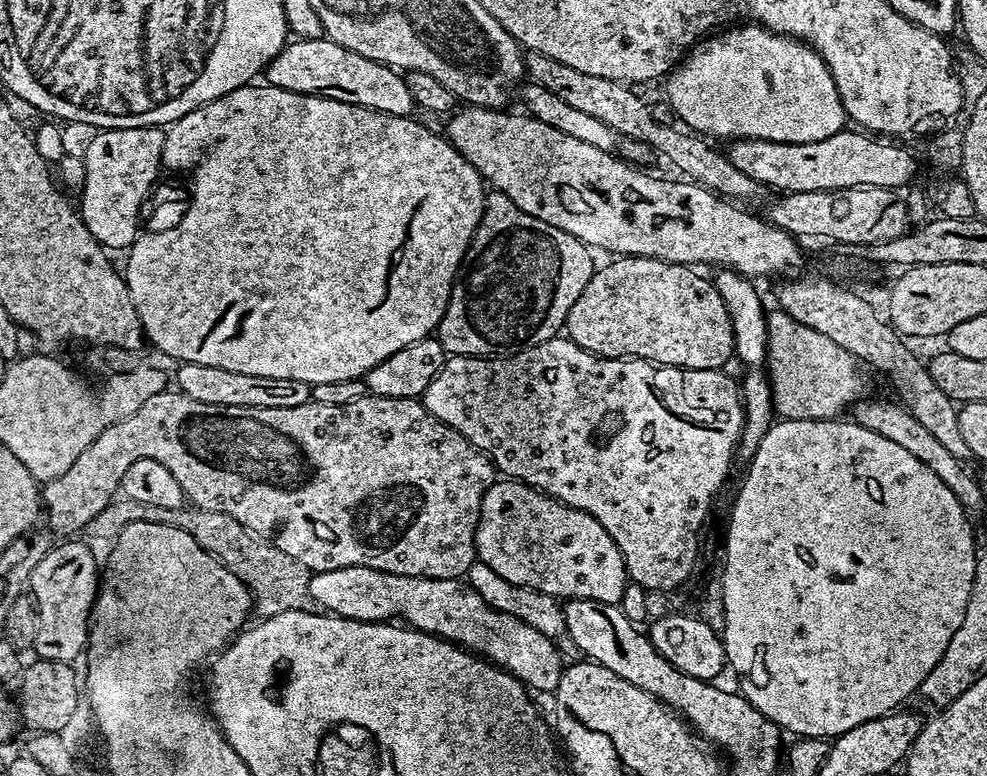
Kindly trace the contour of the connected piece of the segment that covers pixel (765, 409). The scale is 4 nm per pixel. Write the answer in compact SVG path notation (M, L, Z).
M720 270L714 276L718 294L722 294L722 302L726 302L726 310L730 314L730 322L734 330L735 359L741 360L746 367L752 368L739 381L740 401L744 404L744 428L740 431L740 443L736 446L736 456L747 462L754 458L762 438L771 430L774 423L772 406L772 385L768 383L767 375L761 369L765 367L768 358L768 317L766 307L760 301L760 292L753 281L747 276L731 270Z

